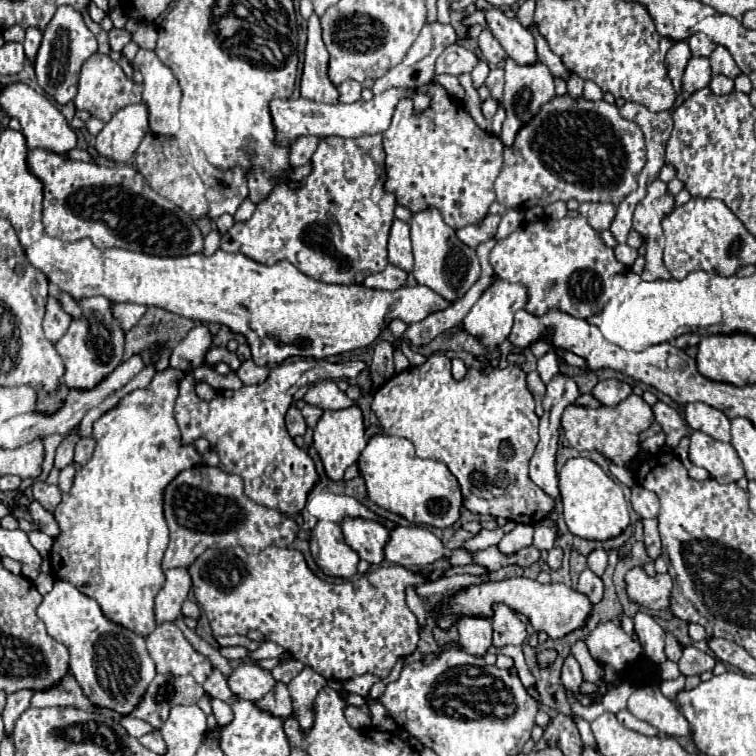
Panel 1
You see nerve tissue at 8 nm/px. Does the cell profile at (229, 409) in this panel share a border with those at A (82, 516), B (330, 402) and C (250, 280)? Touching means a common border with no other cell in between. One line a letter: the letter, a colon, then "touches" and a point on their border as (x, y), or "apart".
A: touches (174, 415)
B: touches (323, 380)
C: touches (313, 358)

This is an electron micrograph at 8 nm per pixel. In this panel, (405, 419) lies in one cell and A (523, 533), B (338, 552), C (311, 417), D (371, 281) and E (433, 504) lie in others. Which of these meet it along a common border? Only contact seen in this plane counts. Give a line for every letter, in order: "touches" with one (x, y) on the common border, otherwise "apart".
A: touches (525, 523)
B: apart
C: apart
D: apart
E: touches (430, 458)

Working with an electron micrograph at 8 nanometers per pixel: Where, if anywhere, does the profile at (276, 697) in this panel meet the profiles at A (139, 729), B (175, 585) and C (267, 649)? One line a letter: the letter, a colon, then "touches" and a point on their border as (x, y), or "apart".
A: apart
B: apart
C: apart

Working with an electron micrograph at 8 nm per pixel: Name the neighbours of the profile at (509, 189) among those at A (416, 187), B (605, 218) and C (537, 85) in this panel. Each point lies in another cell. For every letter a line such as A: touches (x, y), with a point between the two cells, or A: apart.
A: touches (498, 175)
B: touches (604, 202)
C: touches (528, 122)

